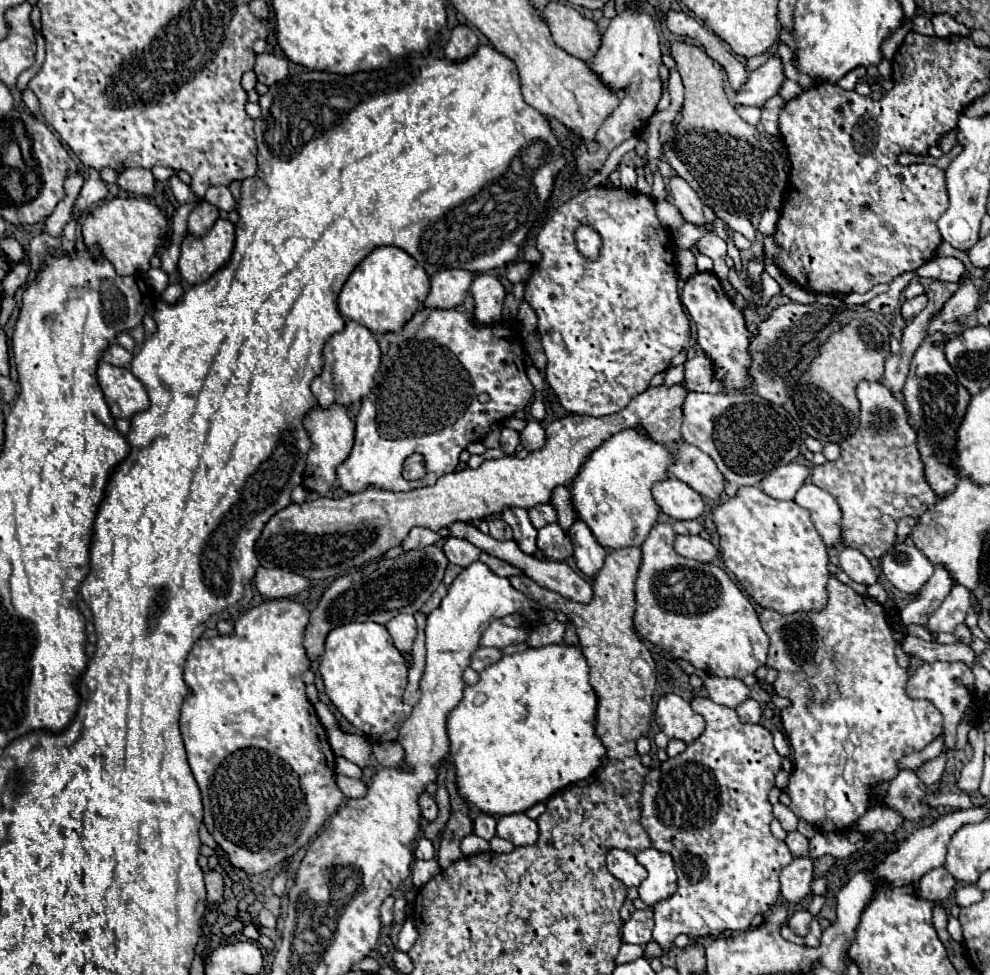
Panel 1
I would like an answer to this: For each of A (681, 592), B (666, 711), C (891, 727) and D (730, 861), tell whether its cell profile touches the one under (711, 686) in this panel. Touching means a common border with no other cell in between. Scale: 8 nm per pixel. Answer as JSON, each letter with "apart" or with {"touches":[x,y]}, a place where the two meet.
{"A":{"touches":[725,677]},"B":"apart","C":"apart","D":{"touches":[718,703]}}

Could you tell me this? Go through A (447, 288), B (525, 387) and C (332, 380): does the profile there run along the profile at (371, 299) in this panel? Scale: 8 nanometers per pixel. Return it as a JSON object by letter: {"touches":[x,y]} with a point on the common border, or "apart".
{"A":{"touches":[429,290]},"B":{"touches":[404,323]},"C":{"touches":[364,326]}}

